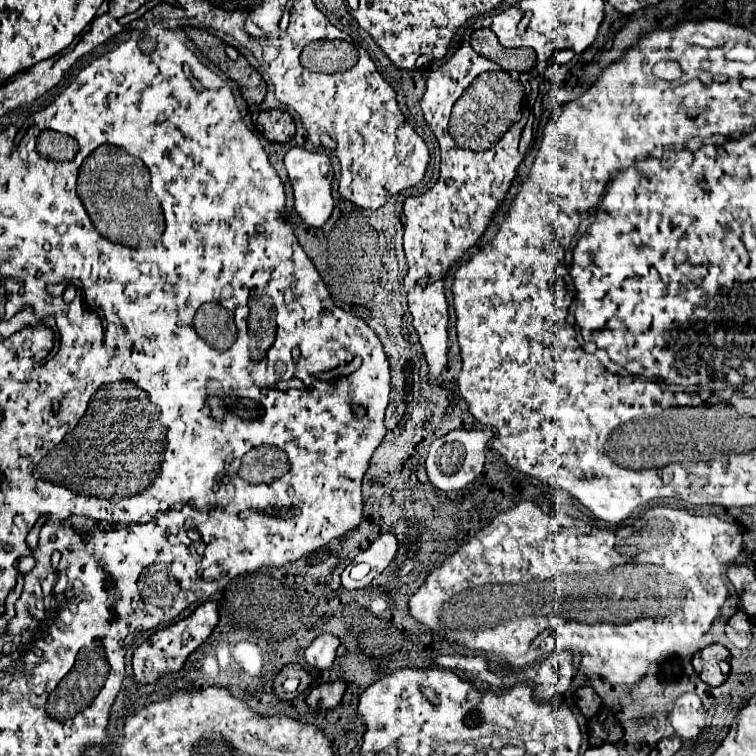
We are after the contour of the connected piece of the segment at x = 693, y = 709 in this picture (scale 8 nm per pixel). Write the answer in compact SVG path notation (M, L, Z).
M695 693L681 695L671 711L671 725L681 739L693 739L705 727L701 699Z

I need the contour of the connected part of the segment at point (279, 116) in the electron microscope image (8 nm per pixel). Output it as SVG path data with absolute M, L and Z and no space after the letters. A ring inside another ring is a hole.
M279 109L253 113L253 125L259 135L275 143L287 143L295 135L295 123L289 113Z

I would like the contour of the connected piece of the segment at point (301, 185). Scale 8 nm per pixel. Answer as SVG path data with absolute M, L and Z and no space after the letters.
M291 147L285 155L285 169L295 193L295 209L299 217L311 227L321 227L329 219L335 205L331 197L331 173L323 173L327 163L329 159L325 153L311 153L301 147Z

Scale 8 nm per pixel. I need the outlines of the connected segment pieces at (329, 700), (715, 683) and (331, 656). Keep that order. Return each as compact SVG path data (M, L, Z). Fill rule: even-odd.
M345 681L323 683L311 689L311 693L305 697L305 703L313 709L335 709L341 703L343 693L345 693Z
M709 645L693 655L693 669L709 687L719 687L729 675L729 651L723 645Z
M319 635L307 649L305 649L305 661L309 663L309 667L317 669L319 673L329 671L333 661L335 661L335 651L339 647L339 639L335 635Z

